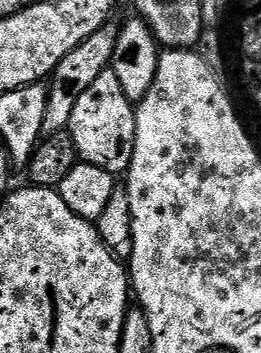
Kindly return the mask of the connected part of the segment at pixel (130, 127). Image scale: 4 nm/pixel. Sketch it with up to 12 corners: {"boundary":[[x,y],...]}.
{"boundary":[[112,69],[78,96],[67,134],[81,162],[127,171],[136,106]]}

